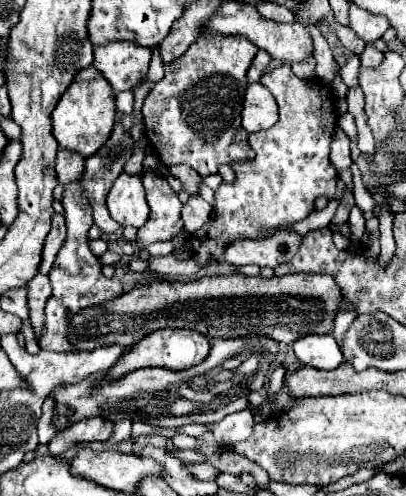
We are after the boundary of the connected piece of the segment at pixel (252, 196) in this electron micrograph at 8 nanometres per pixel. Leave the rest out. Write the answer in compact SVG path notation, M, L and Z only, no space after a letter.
M282 65L270 73L266 73L260 79L274 95L278 103L280 119L274 127L268 131L256 131L250 135L250 147L256 151L256 157L252 161L240 161L232 163L232 169L236 171L236 181L232 185L222 183L216 189L216 203L210 221L190 237L190 249L198 257L202 265L208 265L210 261L218 261L224 253L224 249L238 241L238 239L258 239L268 229L276 229L280 225L288 225L294 221L300 221L308 217L308 213L314 209L316 197L334 197L336 193L336 169L330 163L330 137L334 131L334 123L338 119L338 113L334 111L334 103L326 105L330 101L330 91L324 85L308 85L304 79L298 79L290 65Z

